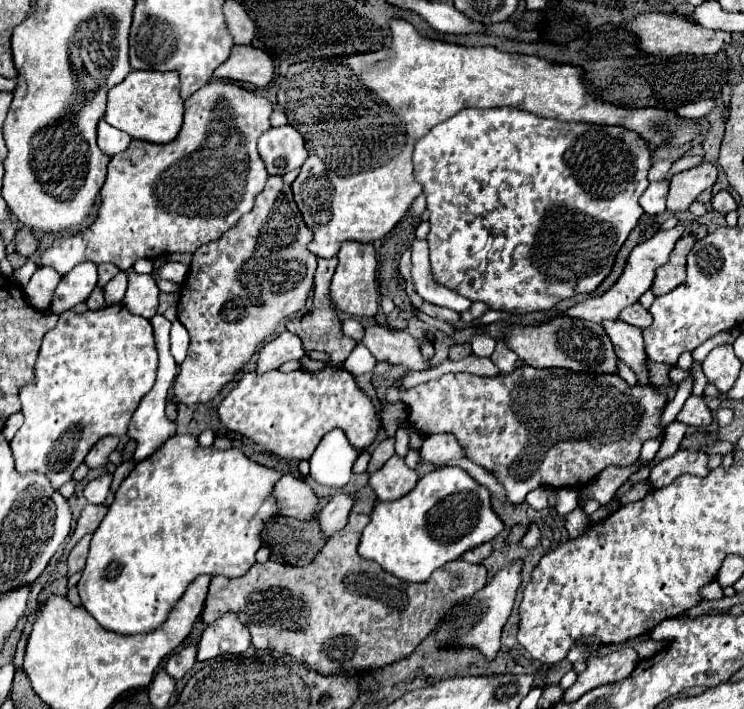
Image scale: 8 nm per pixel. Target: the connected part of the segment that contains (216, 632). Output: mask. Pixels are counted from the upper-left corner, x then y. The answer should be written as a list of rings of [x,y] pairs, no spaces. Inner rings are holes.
[[[227,613],[203,631],[201,641],[199,641],[197,659],[207,661],[207,659],[213,659],[225,653],[239,655],[247,651],[249,645],[251,645],[251,637],[249,637],[247,627],[237,619],[237,615]]]

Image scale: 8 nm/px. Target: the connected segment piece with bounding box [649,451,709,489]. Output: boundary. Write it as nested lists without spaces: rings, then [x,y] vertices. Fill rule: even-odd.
[[[677,451],[673,457],[655,465],[649,479],[653,481],[655,489],[659,489],[659,487],[673,483],[681,475],[697,475],[697,477],[709,475],[707,455],[705,453],[691,453],[691,451]]]

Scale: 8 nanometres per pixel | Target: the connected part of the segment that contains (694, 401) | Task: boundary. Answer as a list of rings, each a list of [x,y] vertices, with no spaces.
[[[691,395],[685,401],[683,409],[677,415],[677,421],[685,423],[685,425],[693,425],[693,427],[709,425],[711,419],[713,419],[713,415],[711,415],[711,409],[707,407],[705,399],[703,397],[695,397],[695,395]]]

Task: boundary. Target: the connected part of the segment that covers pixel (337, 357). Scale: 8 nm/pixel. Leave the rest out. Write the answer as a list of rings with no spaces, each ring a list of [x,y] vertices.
[[[319,259],[319,267],[317,267],[317,273],[315,273],[315,279],[313,279],[313,311],[301,319],[293,319],[287,323],[287,329],[291,333],[295,333],[301,341],[303,341],[303,347],[307,351],[325,351],[329,357],[331,357],[331,365],[341,365],[349,353],[353,351],[353,347],[357,345],[353,339],[341,335],[341,323],[333,311],[333,305],[329,303],[327,299],[327,291],[329,291],[329,281],[333,277],[333,271],[337,267],[337,259]]]

